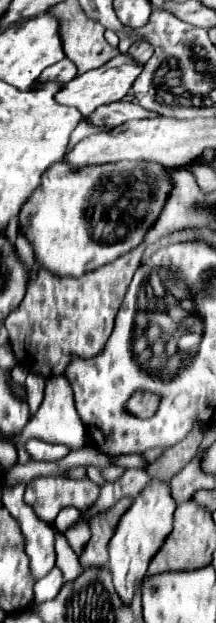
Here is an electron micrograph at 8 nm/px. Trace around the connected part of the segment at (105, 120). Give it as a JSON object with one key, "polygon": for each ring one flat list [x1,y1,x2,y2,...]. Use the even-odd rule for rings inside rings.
{"polygon":[[120,100,114,104,104,104,102,108,98,108,98,112,90,114,86,118,86,122,92,126,114,128,114,126,128,122,128,120,134,120,134,118,154,118,154,112,148,112,134,102,122,102]]}

